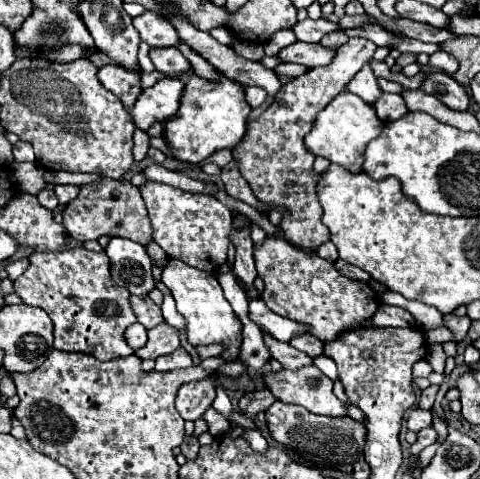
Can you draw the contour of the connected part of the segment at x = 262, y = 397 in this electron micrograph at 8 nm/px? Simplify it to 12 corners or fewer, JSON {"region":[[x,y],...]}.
{"region":[[265,390],[245,394],[239,400],[239,410],[253,418],[267,410],[277,398]]}

